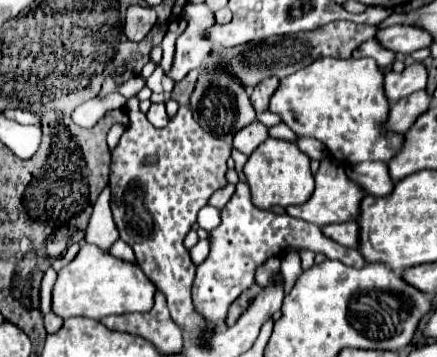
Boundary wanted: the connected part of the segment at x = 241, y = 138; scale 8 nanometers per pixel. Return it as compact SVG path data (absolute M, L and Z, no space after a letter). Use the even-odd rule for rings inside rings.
M254 121L252 125L248 125L246 129L240 129L234 137L234 147L238 151L242 151L244 155L250 155L260 143L264 143L268 139L268 127L260 125L260 121Z

